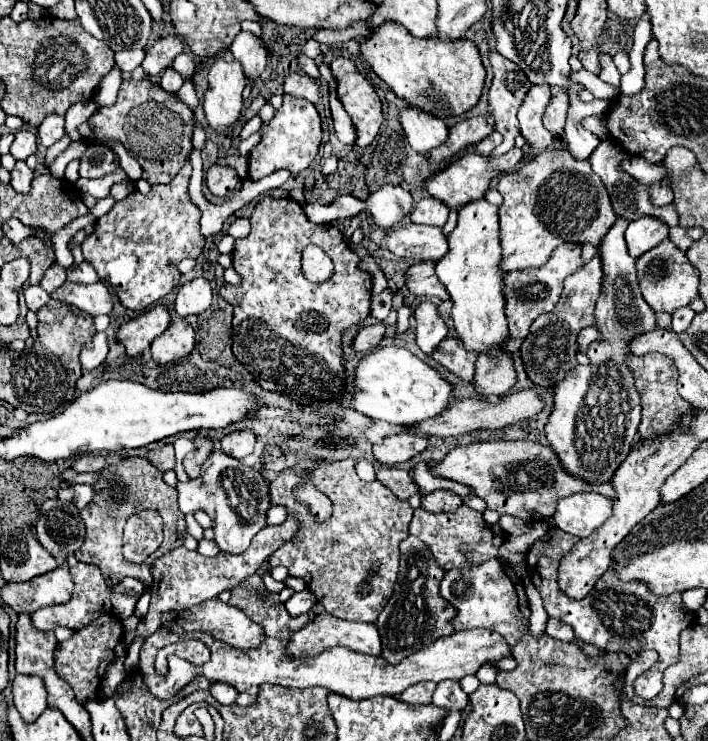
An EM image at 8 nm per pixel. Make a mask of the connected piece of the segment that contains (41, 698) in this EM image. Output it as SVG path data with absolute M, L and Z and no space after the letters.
M17 675L13 679L13 699L25 723L35 723L47 709L47 689L41 677Z

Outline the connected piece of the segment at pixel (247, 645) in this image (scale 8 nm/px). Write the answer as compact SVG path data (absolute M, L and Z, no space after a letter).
M209 599L203 601L201 605L193 607L193 609L185 609L177 615L177 623L185 629L185 631L207 631L213 637L219 637L223 643L229 643L231 647L249 651L255 649L257 645L261 645L265 641L265 629L259 623L253 623L241 609L223 603L219 599Z

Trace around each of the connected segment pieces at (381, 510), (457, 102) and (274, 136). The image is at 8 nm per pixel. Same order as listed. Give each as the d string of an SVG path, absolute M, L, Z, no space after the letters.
M343 459L335 463L325 463L310 471L309 478L314 485L325 493L333 503L333 513L327 521L317 522L308 512L308 506L299 502L294 488L298 483L304 483L304 479L292 469L281 471L275 481L271 481L271 497L273 505L285 505L288 516L299 519L301 533L293 537L293 541L285 543L277 553L271 555L269 567L283 565L289 569L293 577L301 577L307 581L307 587L317 595L319 603L327 609L327 613L349 619L349 621L363 621L363 623L375 623L381 609L385 607L385 601L393 595L393 585L399 571L399 543L409 537L409 523L413 517L413 509L407 501L401 501L393 497L393 493L381 485L379 481L365 483L359 479L355 471L353 459Z
M387 21L365 37L361 55L399 99L441 119L467 113L483 91L485 67L477 45L469 39L417 39L403 25Z
M283 95L283 107L275 111L275 117L267 125L263 125L259 145L251 149L251 159L249 159L251 177L259 181L277 169L287 169L293 173L307 169L319 151L321 139L323 139L321 117L315 105L293 95Z

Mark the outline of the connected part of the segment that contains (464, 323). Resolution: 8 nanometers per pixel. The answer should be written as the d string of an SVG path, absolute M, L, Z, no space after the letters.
M471 201L459 211L459 223L449 233L449 253L437 261L435 273L453 299L453 323L457 337L463 339L469 351L485 353L497 349L509 337L505 319L505 295L501 269L501 243L499 243L499 219L497 207L481 201Z

